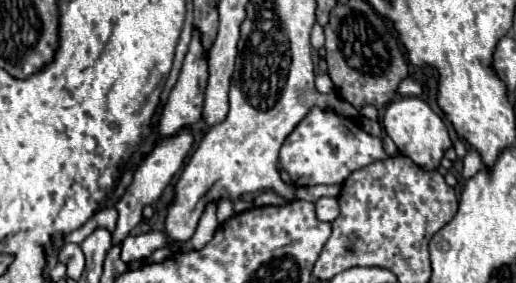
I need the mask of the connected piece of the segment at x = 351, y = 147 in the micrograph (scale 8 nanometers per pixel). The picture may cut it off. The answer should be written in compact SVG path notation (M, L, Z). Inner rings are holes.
M314 107L286 137L279 151L279 167L286 171L294 187L306 185L342 185L354 169L362 169L374 161L388 157L382 139L372 137L358 127L356 121L342 117L330 109Z

